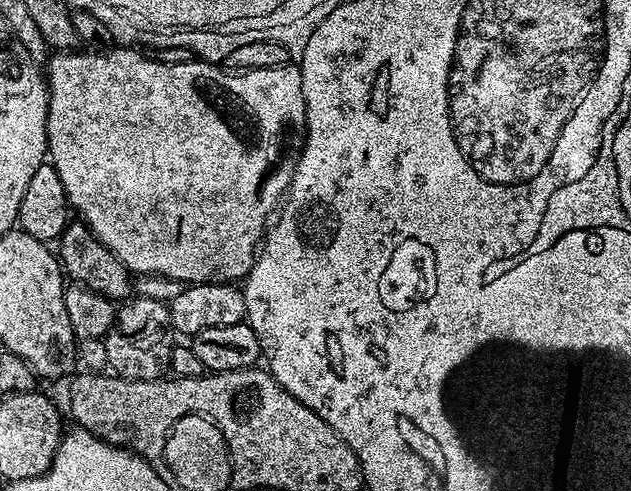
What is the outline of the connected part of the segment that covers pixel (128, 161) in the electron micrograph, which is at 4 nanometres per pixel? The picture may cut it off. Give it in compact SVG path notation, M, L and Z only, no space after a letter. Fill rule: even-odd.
M116 45L112 51L84 49L81 55L56 53L46 64L48 155L58 177L62 177L69 208L75 214L77 211L80 214L77 216L88 224L96 239L102 241L102 245L106 245L106 249L110 249L110 253L114 253L114 257L118 257L118 261L122 261L129 272L137 276L165 275L168 279L177 279L180 285L243 280L256 263L258 248L266 231L266 222L256 212L256 206L260 203L260 186L263 185L272 162L280 155L284 122L291 115L299 116L304 109L300 68L295 62L289 61L276 68L250 68L237 73L235 70L225 70L223 66L203 61L159 63L136 50L140 49Z

